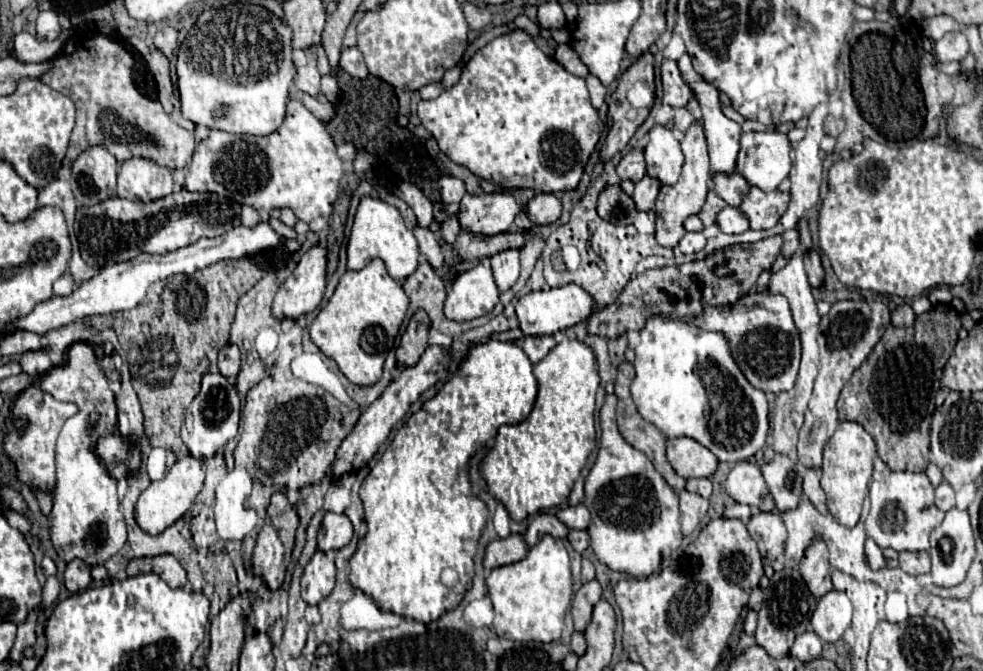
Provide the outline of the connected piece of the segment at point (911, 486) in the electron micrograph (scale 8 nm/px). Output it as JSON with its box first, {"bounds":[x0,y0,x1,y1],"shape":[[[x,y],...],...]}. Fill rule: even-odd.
{"bounds":[866,472,944,552],"shape":[[[890,472],[886,480],[872,480],[870,504],[866,534],[874,538],[880,548],[894,548],[896,552],[928,550],[930,532],[944,518],[944,512],[934,504],[934,486],[924,472]]]}

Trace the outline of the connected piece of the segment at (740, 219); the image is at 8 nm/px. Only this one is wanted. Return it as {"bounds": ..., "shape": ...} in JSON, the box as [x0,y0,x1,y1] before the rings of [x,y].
{"bounds":[716,206,750,234],"shape":[[[726,206],[724,210],[718,212],[716,226],[726,234],[740,234],[750,228],[746,216],[738,208],[732,208],[732,206]]]}

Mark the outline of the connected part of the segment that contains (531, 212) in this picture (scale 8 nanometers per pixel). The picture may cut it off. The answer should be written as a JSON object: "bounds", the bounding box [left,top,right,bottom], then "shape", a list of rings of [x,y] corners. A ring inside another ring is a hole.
{"bounds":[526,194,562,226],"shape":[[[536,194],[526,204],[526,214],[536,226],[548,226],[560,218],[562,206],[556,194]]]}

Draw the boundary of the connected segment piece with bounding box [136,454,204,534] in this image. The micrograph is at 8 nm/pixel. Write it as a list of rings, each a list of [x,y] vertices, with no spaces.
[[[186,454],[184,458],[176,460],[176,464],[166,472],[166,476],[160,482],[150,484],[138,498],[136,504],[136,522],[142,526],[148,534],[160,534],[164,528],[172,526],[178,518],[186,514],[186,510],[192,506],[194,498],[202,490],[204,484],[204,464],[200,458],[192,458]]]

